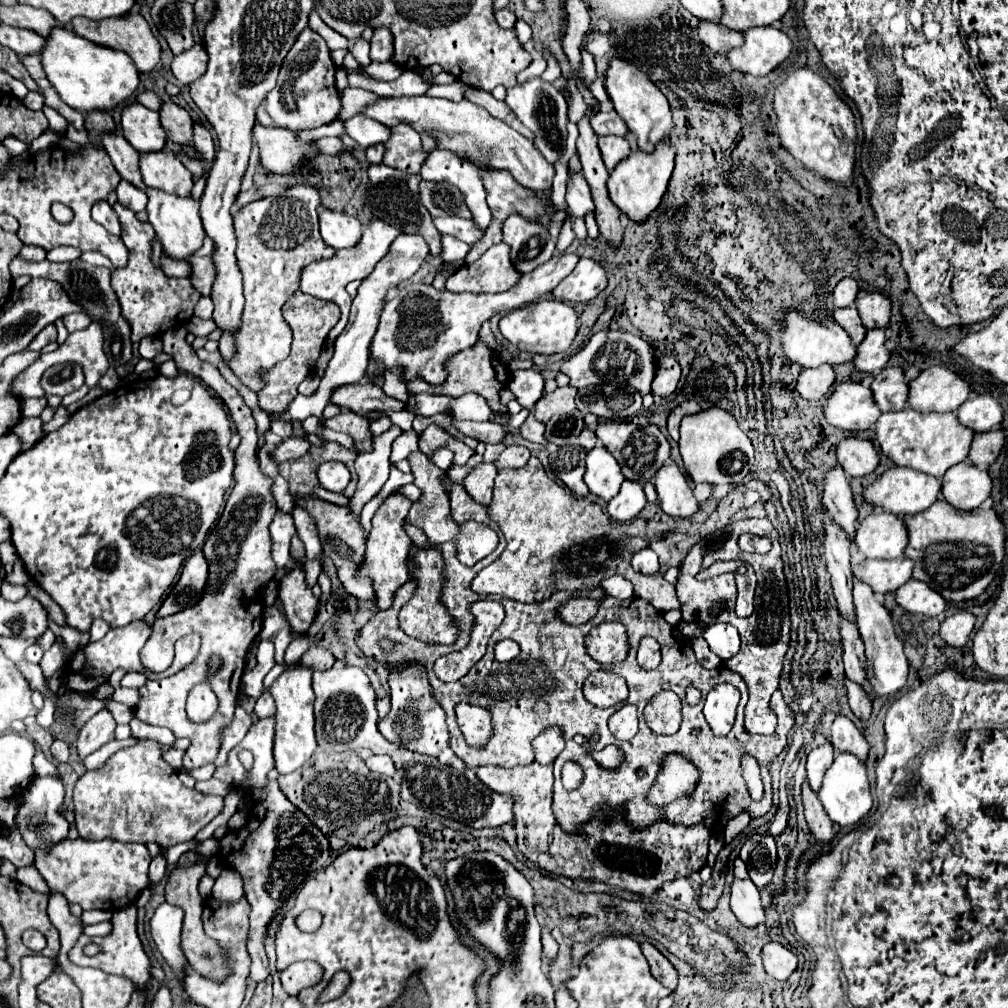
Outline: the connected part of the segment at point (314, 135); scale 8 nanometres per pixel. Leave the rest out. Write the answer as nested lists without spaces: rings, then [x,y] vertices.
[[[339,118],[330,124],[325,124],[318,128],[298,131],[298,136],[301,140],[317,140],[323,137],[341,137],[345,134],[343,121]]]

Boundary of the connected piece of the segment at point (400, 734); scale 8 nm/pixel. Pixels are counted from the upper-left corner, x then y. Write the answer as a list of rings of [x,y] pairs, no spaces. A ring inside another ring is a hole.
[[[404,660],[402,668],[394,668],[388,676],[392,706],[386,718],[380,720],[378,728],[386,740],[400,748],[408,748],[420,754],[438,756],[448,746],[448,728],[444,722],[444,710],[432,696],[432,686],[420,664]]]

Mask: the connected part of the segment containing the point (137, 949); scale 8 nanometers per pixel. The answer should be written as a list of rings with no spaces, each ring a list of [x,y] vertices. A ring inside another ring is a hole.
[[[130,904],[128,908],[122,908],[122,910],[116,910],[114,916],[112,916],[112,924],[114,924],[114,930],[110,936],[104,936],[104,938],[90,938],[86,934],[82,934],[76,942],[76,946],[70,950],[70,960],[74,964],[80,964],[80,966],[94,966],[94,968],[100,968],[108,974],[120,974],[120,976],[132,976],[134,984],[144,984],[148,978],[150,978],[150,958],[146,956],[142,942],[138,938],[138,932],[136,932],[136,904]],[[86,944],[98,944],[102,946],[102,952],[98,956],[86,956],[82,952],[82,948]]]

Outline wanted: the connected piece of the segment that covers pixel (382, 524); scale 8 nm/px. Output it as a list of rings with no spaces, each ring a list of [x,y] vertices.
[[[392,492],[392,496],[386,498],[386,502],[376,510],[374,518],[372,518],[372,534],[368,536],[368,548],[366,548],[366,560],[362,564],[360,574],[368,574],[374,580],[374,590],[376,590],[376,606],[380,610],[386,610],[392,606],[394,602],[394,594],[400,586],[404,586],[408,582],[408,550],[411,544],[411,539],[402,528],[402,522],[410,510],[412,502],[400,494],[400,492]]]

